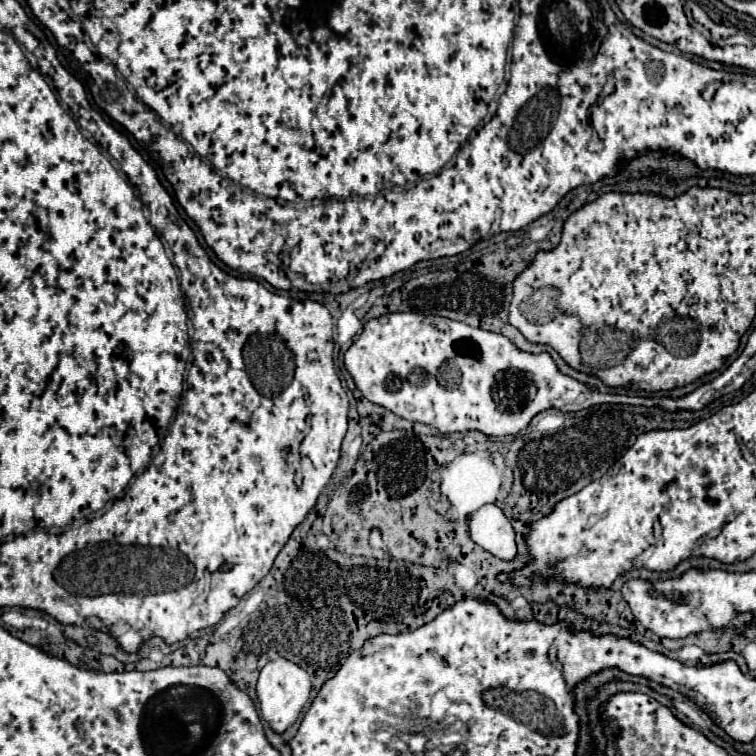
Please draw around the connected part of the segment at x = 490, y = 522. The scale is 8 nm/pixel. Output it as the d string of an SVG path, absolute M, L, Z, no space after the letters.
M494 504L482 506L478 512L470 516L468 526L472 540L480 544L484 550L492 552L502 560L512 560L516 556L512 524L498 506Z

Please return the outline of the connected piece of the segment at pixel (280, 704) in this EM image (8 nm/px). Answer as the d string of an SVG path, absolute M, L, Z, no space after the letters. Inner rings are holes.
M278 658L278 660L268 662L262 668L260 678L256 682L256 694L258 694L258 704L260 704L260 716L270 724L270 728L276 734L284 734L286 728L290 728L298 720L302 708L308 702L310 678L308 678L306 670L302 670L294 662Z

